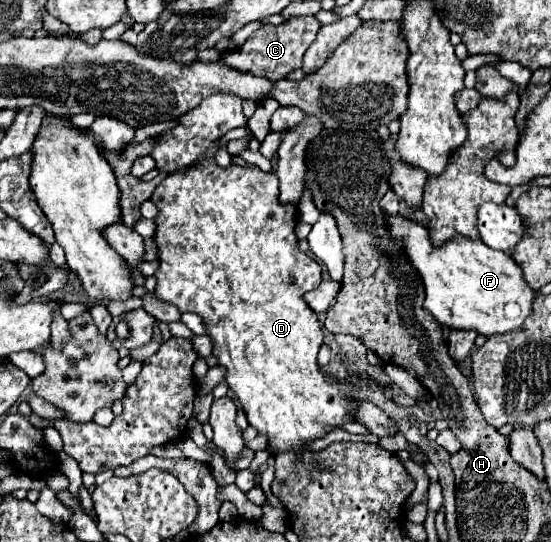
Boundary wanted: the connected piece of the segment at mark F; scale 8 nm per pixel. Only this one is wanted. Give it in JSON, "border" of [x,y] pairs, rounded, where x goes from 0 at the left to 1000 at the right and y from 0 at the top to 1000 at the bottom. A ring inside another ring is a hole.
{"border":[[[699,393],[699,415],[706,430],[728,445],[728,463],[739,482],[760,504],[771,530],[768,566],[800,596],[822,607],[855,607],[869,618],[891,622],[920,614],[949,600],[949,589],[964,581],[964,559],[971,537],[956,530],[946,511],[946,493],[913,463],[891,463],[873,441],[848,441],[826,434],[800,456],[786,456],[779,423],[757,408],[728,397]]]}

